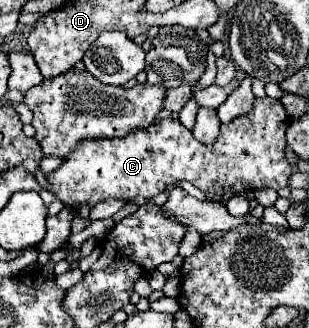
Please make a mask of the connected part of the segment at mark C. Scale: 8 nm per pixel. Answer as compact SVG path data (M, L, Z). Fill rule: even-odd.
M265 97L255 99L249 115L235 117L221 125L221 135L213 145L195 141L191 131L177 119L155 121L145 129L131 131L123 139L85 139L55 171L51 171L47 189L75 209L83 203L95 207L109 197L123 201L135 197L151 199L179 181L189 181L201 191L215 193L223 193L223 187L227 185L233 185L237 193L265 187L279 191L281 187L287 187L287 179L293 171L285 159L287 125L289 117L281 101Z

